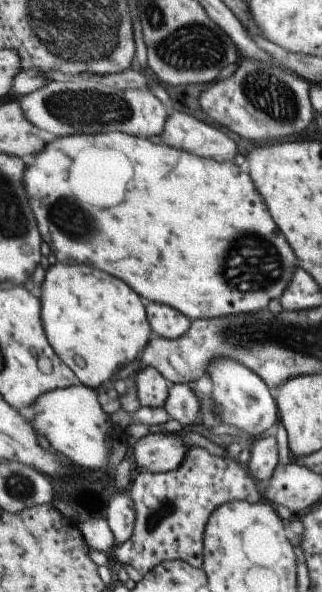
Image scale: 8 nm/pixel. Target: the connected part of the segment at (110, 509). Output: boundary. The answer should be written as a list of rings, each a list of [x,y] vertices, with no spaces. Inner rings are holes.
[[[126,492],[110,494],[104,508],[106,524],[114,537],[115,544],[126,542],[134,528],[134,506]]]

